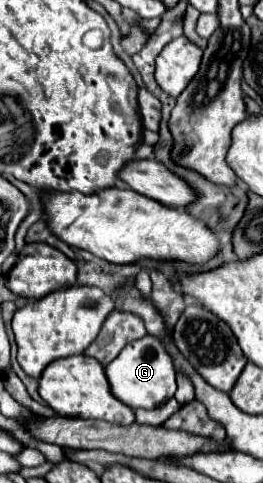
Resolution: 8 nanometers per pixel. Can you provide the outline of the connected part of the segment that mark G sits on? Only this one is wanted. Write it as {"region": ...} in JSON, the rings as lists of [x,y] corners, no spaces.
{"region":[[[145,335],[129,343],[107,367],[105,367],[107,381],[111,385],[111,393],[131,409],[153,409],[163,405],[167,399],[175,395],[175,367],[173,359],[169,357],[163,341],[153,335]]]}

